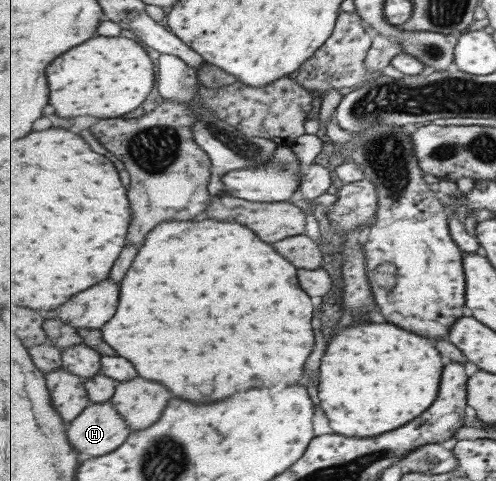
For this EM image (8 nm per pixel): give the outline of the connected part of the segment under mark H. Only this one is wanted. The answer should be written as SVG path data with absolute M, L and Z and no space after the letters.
M111 402L92 404L68 425L68 437L83 459L116 451L132 433L130 423Z

